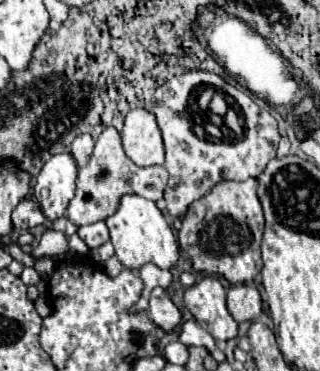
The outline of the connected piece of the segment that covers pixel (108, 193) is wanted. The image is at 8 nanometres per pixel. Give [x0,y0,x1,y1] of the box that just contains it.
[66,126,168,226]

